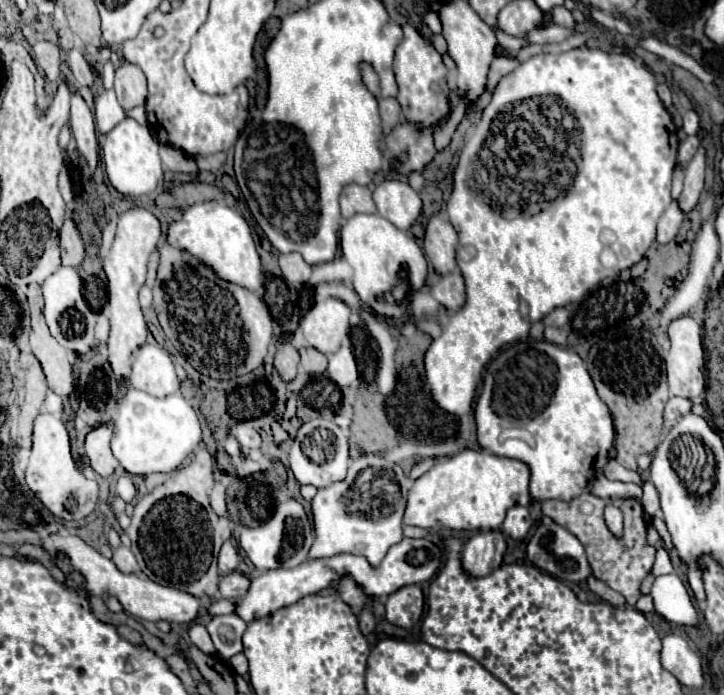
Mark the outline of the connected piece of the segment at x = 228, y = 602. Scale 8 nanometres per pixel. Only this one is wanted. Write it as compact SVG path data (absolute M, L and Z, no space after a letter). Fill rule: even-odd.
M219 599L207 611L209 611L209 615L227 615L233 609L235 609L235 601L233 599Z

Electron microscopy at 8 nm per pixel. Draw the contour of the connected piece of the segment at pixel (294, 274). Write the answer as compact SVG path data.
M299 253L279 255L279 267L283 271L285 281L295 289L301 289L305 283L309 283L313 275L313 267L307 265Z

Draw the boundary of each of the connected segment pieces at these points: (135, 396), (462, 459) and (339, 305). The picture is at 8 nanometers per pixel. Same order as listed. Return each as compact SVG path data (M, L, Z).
M131 381L125 397L119 401L115 423L117 435L111 441L111 451L123 469L131 475L171 473L201 443L199 417L181 395L155 399L143 391L137 391Z
M465 449L457 453L455 457L437 461L427 473L423 473L419 479L415 479L415 485L409 491L407 499L407 513L403 523L417 525L425 529L437 529L437 523L441 523L447 529L453 531L491 531L499 529L499 525L505 519L507 509L513 505L525 505L529 507L529 467L521 461L497 457L489 451L473 451Z
M329 297L317 305L313 305L309 309L309 313L301 319L301 331L303 331L303 337L305 341L315 347L317 351L325 353L325 355L331 355L331 353L337 353L339 347L341 347L341 341L349 335L349 307L341 301L341 299L335 299L335 297Z

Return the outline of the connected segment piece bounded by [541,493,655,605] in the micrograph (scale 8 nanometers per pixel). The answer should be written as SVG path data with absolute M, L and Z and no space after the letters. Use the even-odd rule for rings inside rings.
M583 493L573 501L545 501L541 507L543 507L543 515L551 517L557 525L565 525L565 529L569 529L569 533L573 533L585 545L585 553L589 557L593 575L605 581L611 589L619 591L629 605L635 605L637 599L641 597L641 589L639 589L641 581L651 573L655 561L655 547L647 545L647 527L645 527L641 503L637 499L601 499L591 493ZM585 501L593 505L593 511L589 515L581 513L579 509L579 505ZM605 505L615 505L623 511L625 531L621 539L615 539L603 521Z

